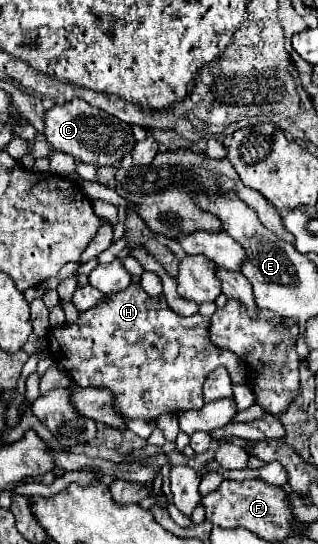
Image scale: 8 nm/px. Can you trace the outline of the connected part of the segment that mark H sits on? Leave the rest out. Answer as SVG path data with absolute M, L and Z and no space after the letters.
M132 283L128 289L124 291L118 291L118 293L110 293L110 295L104 295L104 299L100 301L100 305L94 305L92 309L84 311L78 315L78 319L70 325L60 325L60 327L54 327L48 331L48 343L50 343L50 353L54 357L56 363L60 363L70 375L72 379L80 385L80 387L108 387L114 391L114 399L116 399L116 409L120 413L124 413L126 419L146 419L146 421L154 421L156 417L160 417L162 413L178 413L178 411L188 411L188 409L200 409L202 407L202 383L204 379L218 367L226 367L230 377L232 377L232 383L244 383L246 379L246 367L244 367L244 373L242 373L242 363L240 359L234 355L234 353L228 353L228 351L220 351L212 341L210 341L210 317L202 317L200 313L192 315L192 317L180 317L180 315L174 315L172 309L168 309L166 301L164 301L164 295L158 295L158 297L150 297L142 285L138 283Z

